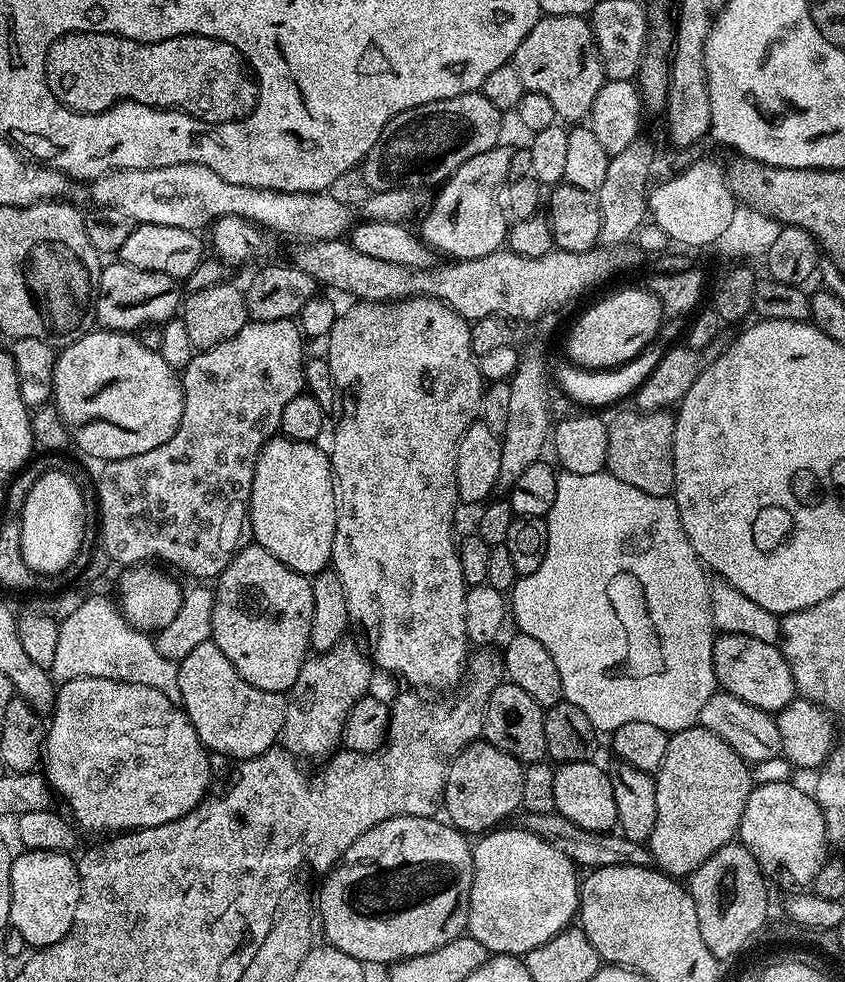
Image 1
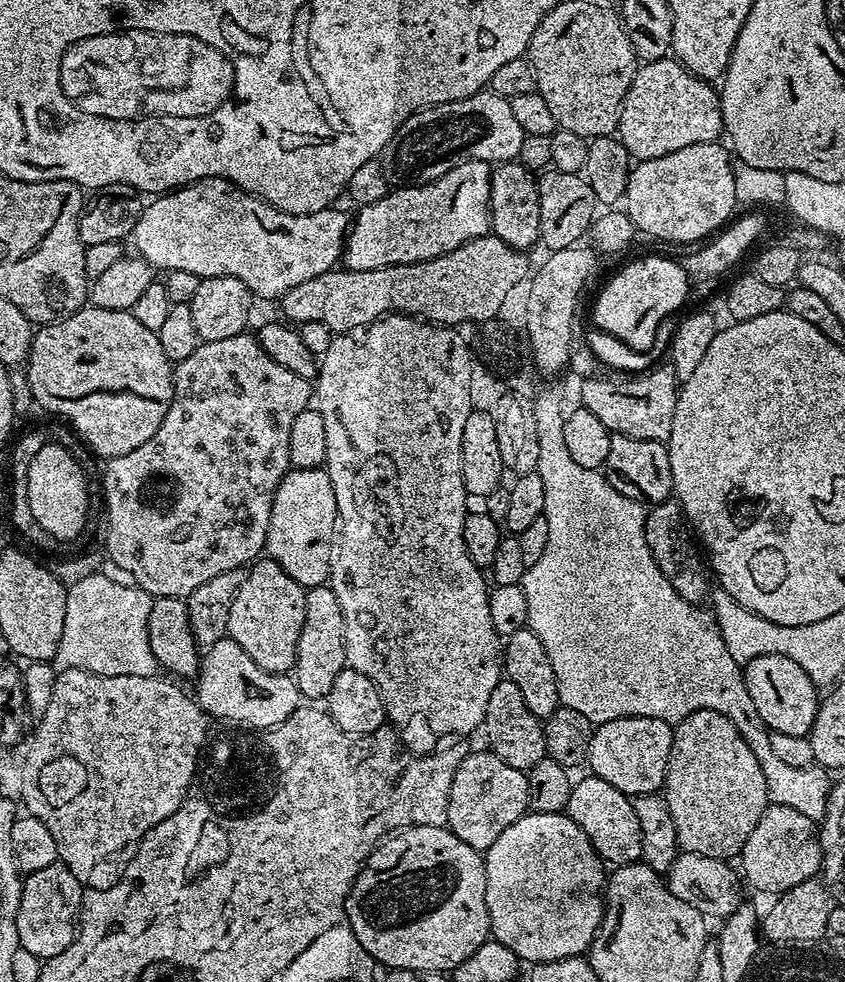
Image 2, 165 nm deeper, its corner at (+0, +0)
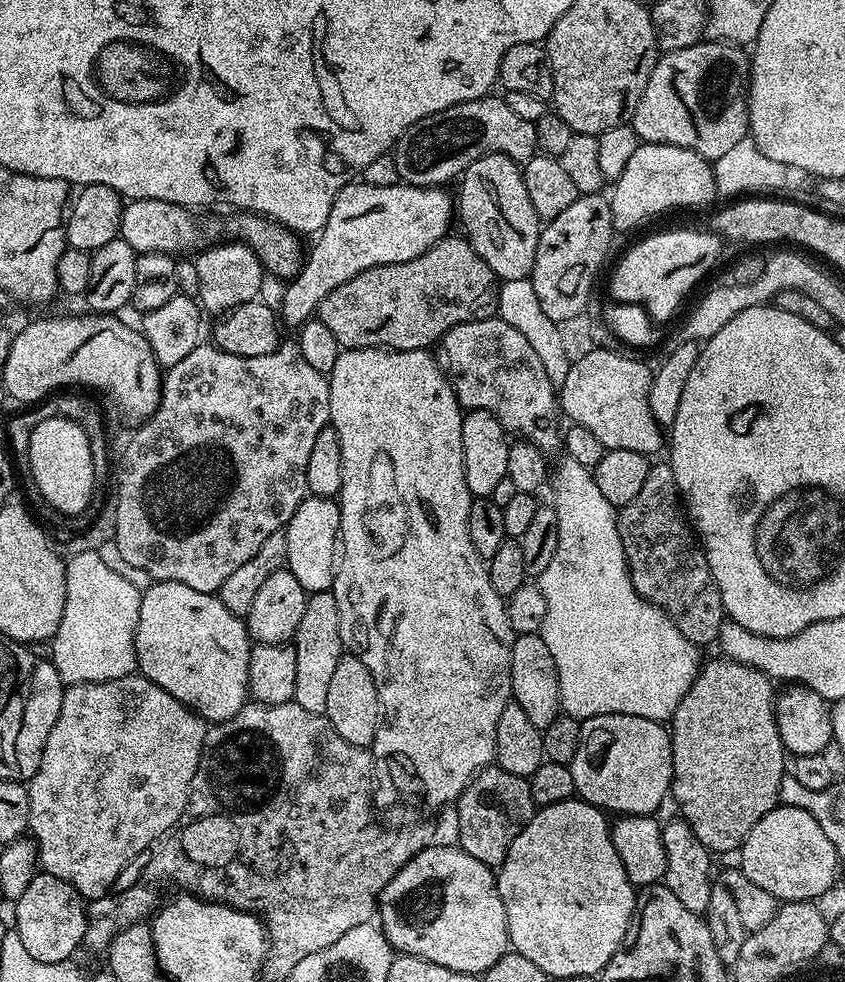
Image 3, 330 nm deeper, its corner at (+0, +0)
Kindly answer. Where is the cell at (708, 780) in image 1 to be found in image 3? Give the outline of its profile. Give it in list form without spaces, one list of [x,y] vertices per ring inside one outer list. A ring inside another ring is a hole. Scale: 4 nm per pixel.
[[[719,658],[720,660],[703,661],[702,667],[696,673],[694,682],[690,686],[690,690],[686,690],[686,694],[682,698],[682,702],[678,702],[676,712],[670,721],[670,735],[672,738],[672,753],[674,754],[674,774],[672,775],[671,799],[676,799],[676,804],[680,807],[679,815],[694,830],[694,834],[698,834],[698,842],[702,842],[702,846],[706,846],[708,851],[713,854],[719,852],[735,853],[744,844],[745,838],[750,834],[750,830],[758,821],[766,814],[770,814],[770,810],[774,810],[780,804],[780,783],[786,774],[786,753],[782,742],[780,741],[780,731],[778,730],[778,722],[776,721],[776,698],[777,689],[774,682],[766,674],[762,674],[762,670],[754,670],[750,666],[742,666],[742,662],[734,662],[727,658]]]

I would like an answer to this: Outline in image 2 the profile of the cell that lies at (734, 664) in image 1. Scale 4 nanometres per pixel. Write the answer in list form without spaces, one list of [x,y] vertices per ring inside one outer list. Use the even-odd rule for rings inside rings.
[[[762,654],[743,665],[742,671],[746,690],[750,690],[750,699],[754,701],[754,710],[758,710],[758,718],[762,718],[768,729],[795,736],[807,736],[811,732],[820,708],[820,700],[816,696],[818,685],[809,672],[798,666],[798,662],[782,658],[782,654]]]

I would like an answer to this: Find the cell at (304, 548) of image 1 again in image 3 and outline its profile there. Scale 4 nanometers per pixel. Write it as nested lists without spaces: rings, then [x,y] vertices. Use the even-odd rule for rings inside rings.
[[[307,495],[294,510],[290,522],[282,531],[286,534],[286,568],[298,578],[304,591],[326,592],[331,589],[334,565],[338,560],[340,538],[340,506],[331,496]]]

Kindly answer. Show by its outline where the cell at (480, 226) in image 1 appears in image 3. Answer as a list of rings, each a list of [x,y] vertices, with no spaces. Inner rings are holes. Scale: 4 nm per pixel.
[[[349,182],[334,198],[330,206],[330,218],[326,226],[315,233],[312,249],[307,249],[300,271],[287,281],[278,316],[285,325],[299,326],[317,315],[322,298],[330,294],[342,282],[370,270],[374,266],[386,266],[394,262],[410,262],[430,250],[443,236],[449,235],[448,228],[454,224],[454,196],[443,187],[419,188],[403,182],[394,186],[370,186],[363,182]]]

